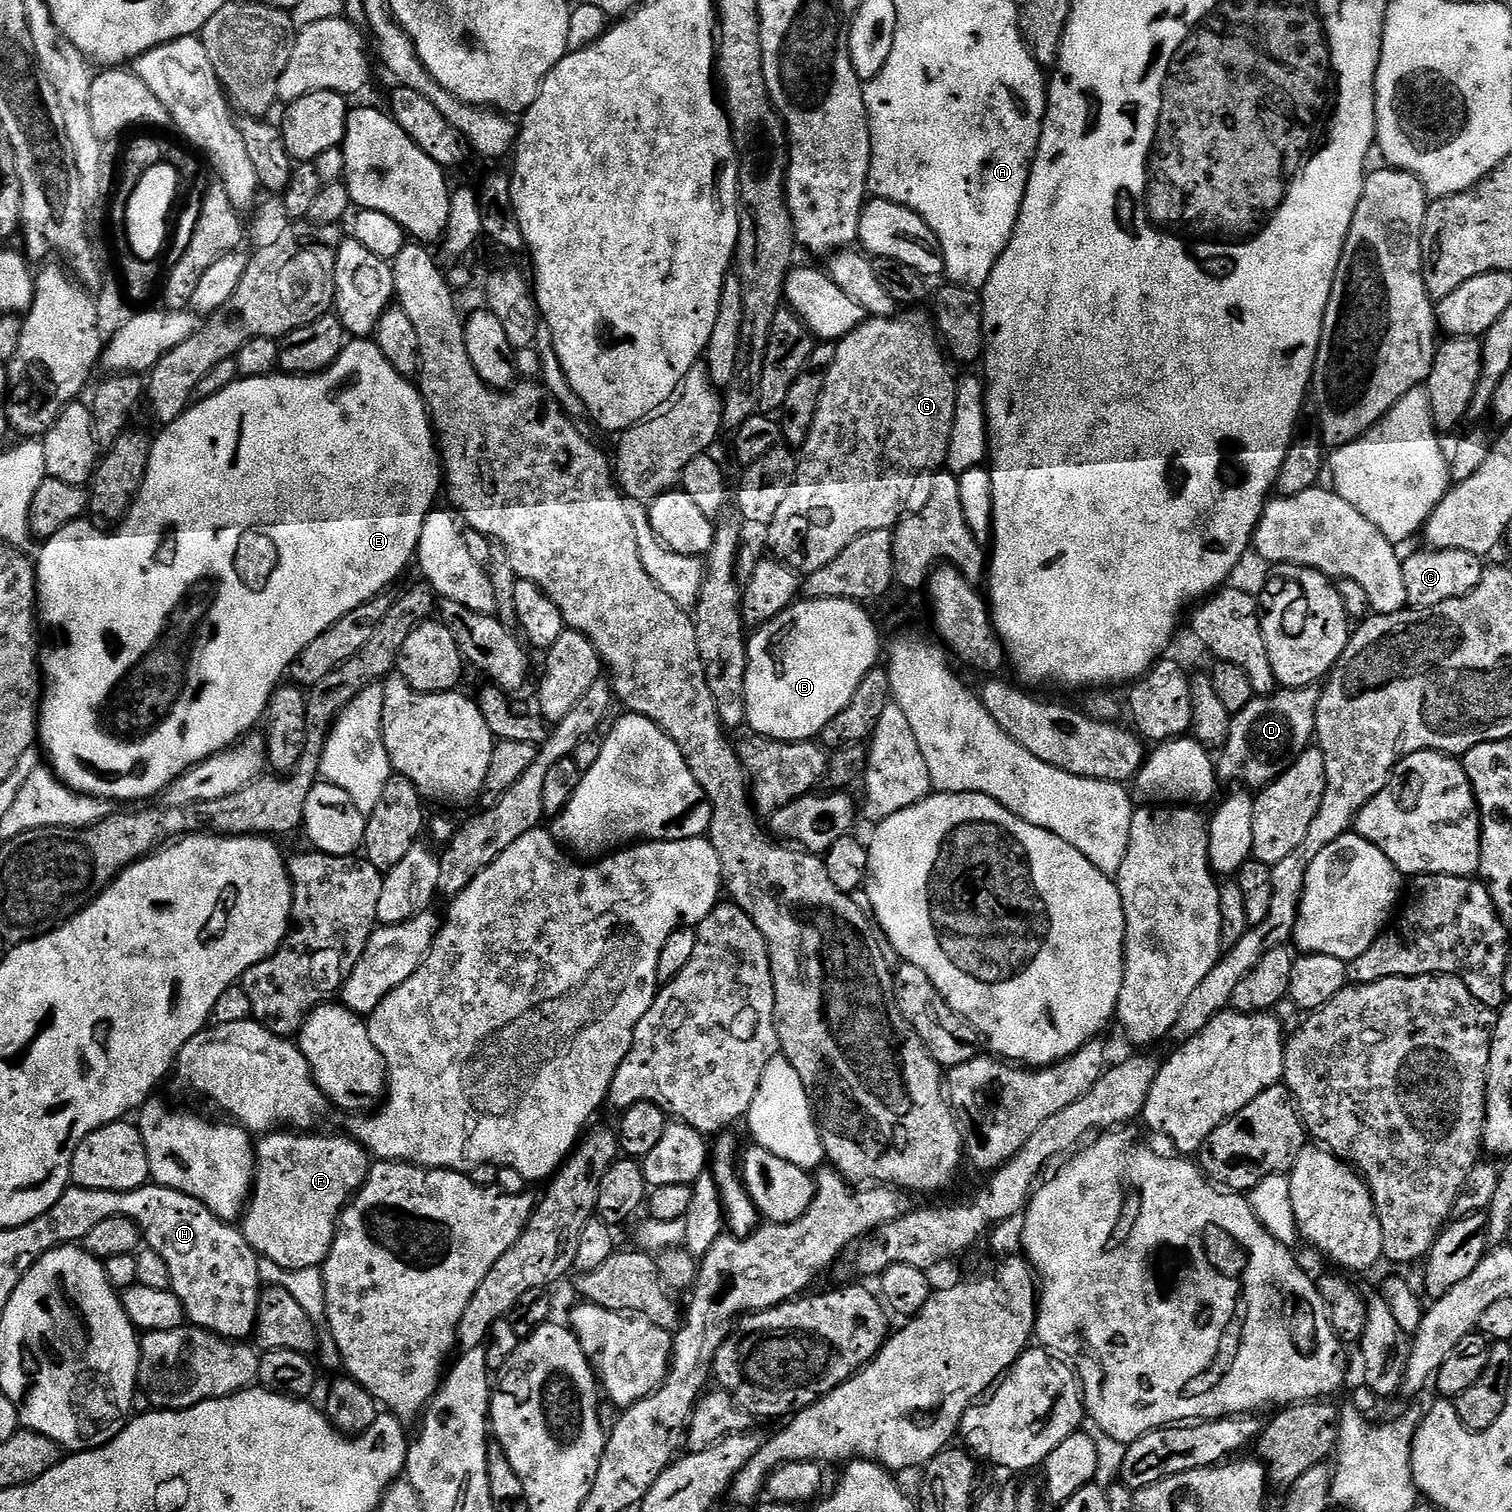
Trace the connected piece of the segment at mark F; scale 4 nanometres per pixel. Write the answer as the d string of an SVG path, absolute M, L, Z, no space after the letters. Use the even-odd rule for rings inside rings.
M273 1130L263 1137L264 1141L256 1144L256 1179L250 1199L246 1204L246 1211L242 1216L242 1231L246 1242L250 1242L250 1246L256 1252L257 1256L269 1260L270 1262L278 1262L278 1266L282 1266L286 1270L302 1270L303 1268L320 1268L324 1263L324 1259L330 1254L332 1243L336 1237L336 1229L340 1222L340 1214L344 1211L344 1207L348 1205L349 1200L360 1191L360 1187L364 1185L368 1178L368 1170L370 1167L370 1157L367 1150L360 1145L357 1140L352 1139L351 1135L344 1136L304 1136L308 1134L297 1134L292 1130Z

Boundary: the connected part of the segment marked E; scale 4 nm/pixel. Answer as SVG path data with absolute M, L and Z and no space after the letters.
M367 338L367 339L353 339L353 340L352 340L352 341L351 341L351 342L348 342L348 343L345 343L345 346L344 346L344 349L342 349L342 350L341 350L341 351L340 351L340 357L338 357L338 358L337 358L337 359L336 359L336 360L335 360L335 361L334 361L334 362L333 362L333 363L332 363L332 364L331 364L331 365L330 365L330 367L329 367L329 368L327 368L327 369L326 369L326 370L325 370L325 371L324 371L324 372L315 372L315 373L314 373L314 375L313 375L313 376L285 376L285 375L283 375L283 374L273 374L273 375L271 375L271 376L256 376L256 377L249 377L249 378L238 378L238 379L236 379L236 381L235 381L235 382L233 382L233 384L231 384L231 385L230 385L230 386L226 386L226 387L225 387L225 388L224 388L224 389L222 389L222 390L221 390L221 392L219 392L219 393L218 393L218 394L214 394L214 395L213 395L213 396L211 396L211 397L210 397L210 398L206 398L206 399L205 399L205 400L202 400L202 401L199 401L199 402L196 402L196 403L193 403L193 404L192 404L192 405L191 405L191 406L189 406L189 407L187 407L187 408L185 408L185 410L184 410L184 413L182 413L182 414L181 414L181 415L180 415L180 417L178 417L178 418L177 418L177 420L175 420L175 422L174 422L174 423L173 423L173 424L170 424L170 425L167 425L167 427L165 427L165 428L164 428L164 429L163 429L163 431L164 431L164 433L162 433L162 434L161 434L161 436L160 436L160 437L158 437L158 438L157 438L157 437L155 437L155 439L153 439L153 440L152 440L152 453L151 453L151 454L150 454L150 462L149 462L149 463L148 463L148 469L147 469L147 470L146 470L146 478L145 478L145 479L144 479L144 481L143 481L143 482L142 482L142 486L141 486L141 487L140 487L140 493L139 493L139 494L137 494L137 496L136 496L136 500L135 500L135 502L134 502L134 503L132 503L132 509L130 509L130 511L128 511L128 515L127 515L127 516L125 516L125 517L124 517L124 519L123 519L123 520L121 520L121 521L119 521L119 523L117 523L117 524L116 524L116 525L115 525L115 527L113 527L113 528L116 528L116 529L114 529L114 530L113 530L113 532L103 532L103 530L102 530L102 529L100 529L100 528L95 528L95 526L94 526L94 525L92 525L92 524L91 524L91 522L92 522L92 523L93 523L93 521L92 521L92 520L91 520L91 519L88 519L88 518L81 518L81 519L79 519L79 520L75 520L75 521L74 521L74 522L73 522L73 523L72 523L72 524L71 524L71 525L70 525L70 526L66 526L66 527L65 527L65 528L63 528L63 529L62 529L62 530L58 530L58 534L54 534L54 535L53 535L53 536L52 536L52 537L51 537L51 538L50 538L50 539L49 539L49 540L46 540L46 541L43 541L43 544L42 544L42 547L41 547L41 548L44 548L44 549L42 549L42 550L41 550L41 552L40 552L40 560L39 560L39 559L38 559L38 563L37 563L37 564L36 564L36 599L37 599L37 601L38 601L38 624L39 624L39 627L40 627L40 628L41 628L41 629L42 629L42 632L43 632L43 635L44 635L44 632L45 632L45 634L46 634L46 635L48 635L48 641L46 641L46 642L45 642L45 644L44 644L44 641L43 641L43 644L42 644L42 647L41 647L41 648L40 648L40 649L39 649L39 652L38 652L38 663L39 663L39 665L40 665L40 670L41 670L41 673L42 673L42 703L41 703L41 704L40 704L40 705L39 705L39 708L38 708L38 740L39 740L39 743L40 743L40 744L41 744L41 745L42 745L42 752L43 752L43 755L44 755L44 756L45 756L45 757L46 757L46 760L47 760L47 763L48 763L48 764L49 764L49 765L50 765L50 767L51 767L51 769L52 769L52 771L53 771L53 772L55 772L55 773L56 773L56 778L57 778L57 780L59 780L59 781L60 781L60 783L62 783L62 784L64 784L64 785L65 785L65 786L67 786L67 788L71 788L71 789L72 789L72 791L74 791L74 792L78 792L78 793L81 793L81 794L83 794L83 795L86 795L86 796L95 796L95 797L97 797L97 798L99 798L99 799L102 799L102 800L106 800L106 801L109 801L109 802L115 802L115 800L146 800L146 801L142 801L142 802L148 802L148 801L151 801L151 800L148 800L148 799L150 799L150 798L151 798L151 796L156 796L156 797L159 797L159 796L160 796L160 795L161 795L161 793L163 793L163 791L164 791L164 789L166 789L166 788L169 788L169 786L171 786L171 784L172 784L172 783L173 783L173 782L175 782L175 780L177 780L177 778L178 778L178 777L180 777L180 776L182 776L182 775L184 775L184 773L185 773L185 772L189 772L189 771L190 771L190 769L191 769L191 768L194 768L194 767L196 767L196 765L198 765L198 764L202 764L202 763L204 763L204 761L206 761L206 760L209 760L209 759L211 759L211 757L212 757L212 756L218 756L218 755L220 755L220 753L222 753L222 752L226 752L226 751L228 751L228 749L229 749L229 748L231 748L231 747L233 747L233 745L235 745L235 744L236 744L236 743L237 743L237 741L239 741L239 740L240 740L240 739L238 739L238 738L239 738L239 736L241 736L241 738L244 738L244 737L247 737L247 736L248 736L248 735L249 735L249 733L251 733L251 732L252 732L252 731L253 731L253 729L255 729L255 728L252 728L252 727L254 727L254 726L255 726L255 724L256 724L256 723L258 723L258 722L259 722L259 720L260 720L260 723L261 723L261 721L263 721L263 720L264 720L264 719L265 719L265 716L266 716L266 713L267 713L267 711L268 711L268 703L269 703L269 702L270 702L270 698L271 698L271 697L272 697L272 696L273 696L273 695L274 695L274 694L275 694L275 693L276 693L276 689L277 689L277 688L279 688L279 687L281 687L281 684L282 684L282 681L283 681L283 680L280 680L280 679L282 679L282 678L283 678L283 676L284 676L284 679L285 679L285 677L287 677L287 676L288 676L288 675L289 675L289 672L290 672L290 669L291 669L291 667L292 667L292 663L293 663L293 662L294 662L294 658L298 658L298 654L302 654L302 650L306 650L306 646L310 646L310 642L314 642L314 638L318 638L318 634L322 634L322 633L323 633L323 632L325 632L325 631L326 631L326 629L328 629L328 628L329 628L329 627L330 627L330 626L334 626L334 622L338 622L338 618L342 618L342 617L343 617L343 616L345 616L345 615L346 615L346 614L350 614L350 610L354 610L354 609L355 609L355 608L357 608L357 607L358 607L358 606L362 606L362 605L363 605L363 604L365 604L365 603L366 603L366 601L367 601L367 600L372 600L372 599L373 599L373 598L375 598L375 596L379 596L379 595L380 595L380 593L381 593L381 592L383 592L383 591L385 591L385 590L388 590L388 589L391 589L391 588L392 588L392 587L393 587L393 586L392 586L392 585L391 585L391 584L392 584L392 583L394 583L394 582L395 582L395 580L396 580L396 579L398 579L398 578L399 578L399 576L400 576L400 575L402 575L402 574L403 574L403 572L404 572L404 567L406 567L406 566L407 566L407 564L408 564L408 563L409 563L409 564L410 564L410 565L411 565L411 564L412 564L412 563L413 563L413 560L414 560L414 557L415 557L415 555L416 555L416 547L417 547L417 546L418 546L418 542L419 542L419 541L420 541L420 539L421 539L421 538L422 538L422 526L423 526L423 525L424 525L424 523L425 523L425 522L426 522L426 518L427 518L427 517L428 517L428 515L430 515L430 513L432 513L432 512L433 512L433 510L434 510L434 509L435 509L435 508L436 508L436 507L437 507L437 504L436 504L436 495L438 495L438 494L439 494L439 492L440 492L440 495L441 495L441 492L442 492L442 465L441 465L441 462L440 462L440 457L439 457L439 455L438 455L438 449L437 449L437 447L436 447L436 442L435 442L435 439L434 439L434 433L433 433L433 431L432 431L432 421L431 421L431 420L429 420L429 418L428 418L428 411L427 411L427 410L425 410L425 408L424 408L424 401L423 401L423 400L421 400L421 398L420 398L420 390L419 390L419 387L417 387L417 385L416 385L416 384L415 384L415 383L412 383L412 382L406 382L406 380L405 380L405 377L403 377L403 376L398 376L398 375L397 375L397 374L396 374L396 372L395 372L395 370L393 370L393 368L390 368L390 367L388 367L388 364L387 364L387 363L386 363L386 361L384 361L384 360L382 360L382 359L380 359L380 354L379 354L379 352L377 352L377 351L375 351L375 350L374 350L374 344L373 344L373 341L372 341L372 340L371 340L371 339L368 339L368 338Z

